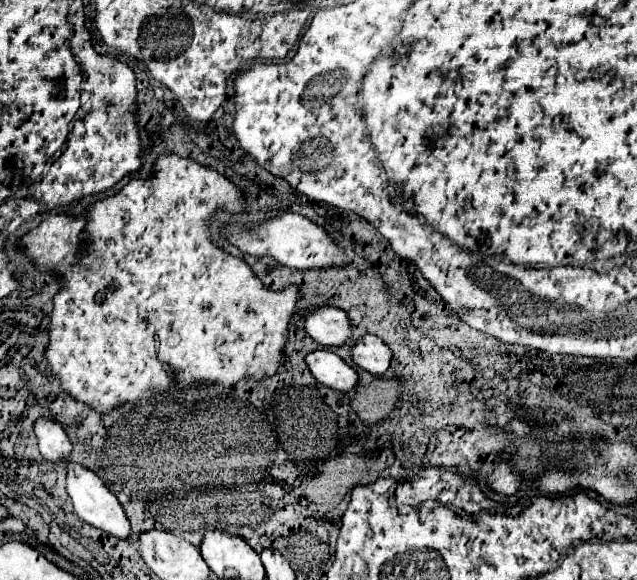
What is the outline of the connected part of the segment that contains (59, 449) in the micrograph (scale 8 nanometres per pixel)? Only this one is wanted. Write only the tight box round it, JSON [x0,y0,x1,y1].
[34,419,72,465]

